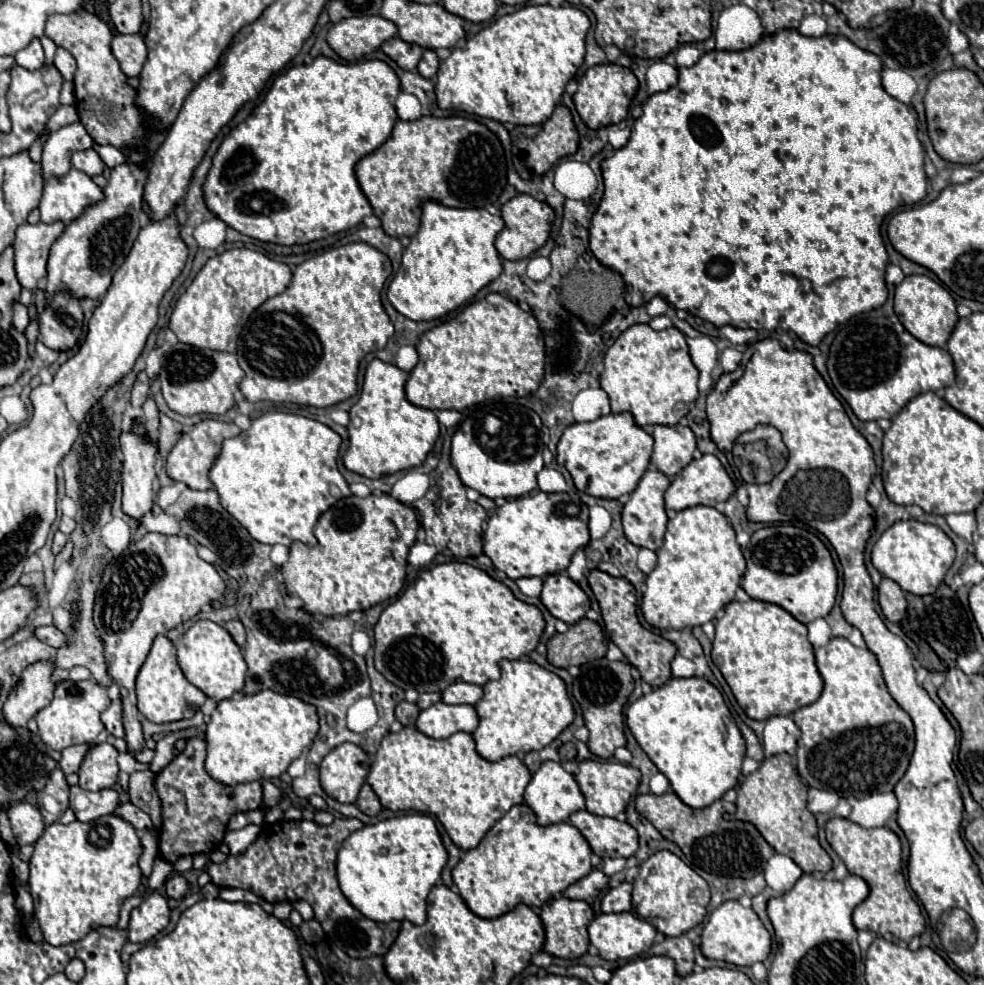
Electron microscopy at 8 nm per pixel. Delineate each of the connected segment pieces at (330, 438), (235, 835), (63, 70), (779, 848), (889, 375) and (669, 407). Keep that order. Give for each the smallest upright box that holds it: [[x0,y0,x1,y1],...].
[[209,411,351,545],[223,825,261,855],[55,47,77,81],[726,755,831,873],[827,315,955,421],[601,323,699,425]]

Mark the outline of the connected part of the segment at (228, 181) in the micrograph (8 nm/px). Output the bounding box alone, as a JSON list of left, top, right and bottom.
[205,57,401,245]

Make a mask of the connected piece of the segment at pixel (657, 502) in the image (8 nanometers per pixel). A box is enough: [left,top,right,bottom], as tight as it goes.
[623,469,669,551]

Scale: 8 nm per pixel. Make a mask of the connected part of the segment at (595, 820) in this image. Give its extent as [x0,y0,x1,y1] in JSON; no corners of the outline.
[569,811,639,857]

